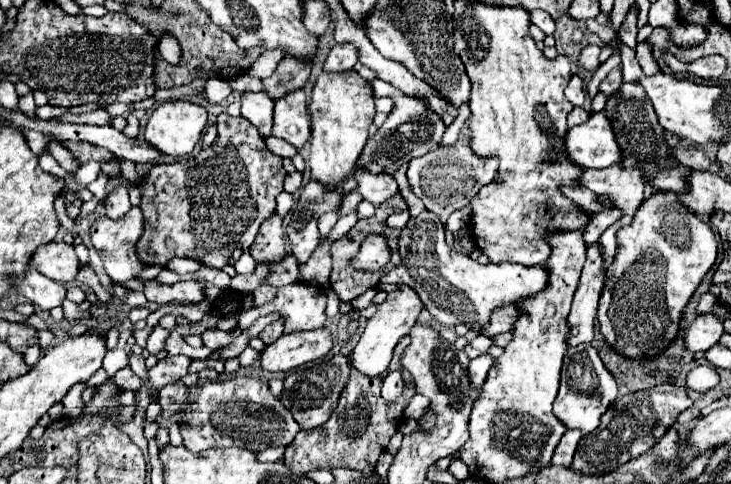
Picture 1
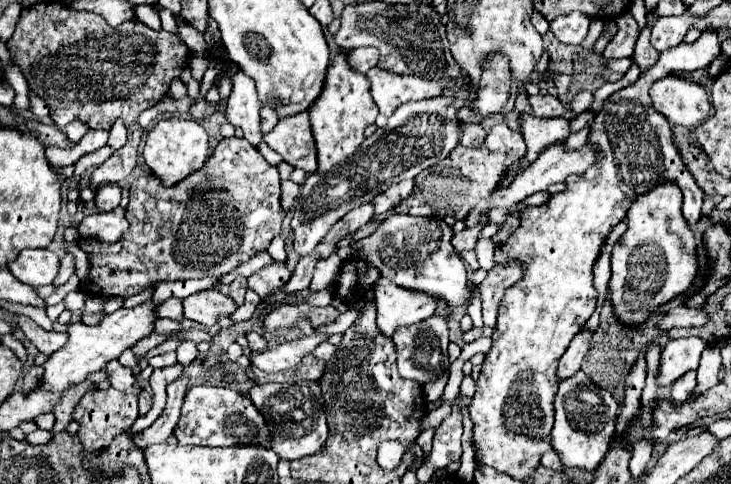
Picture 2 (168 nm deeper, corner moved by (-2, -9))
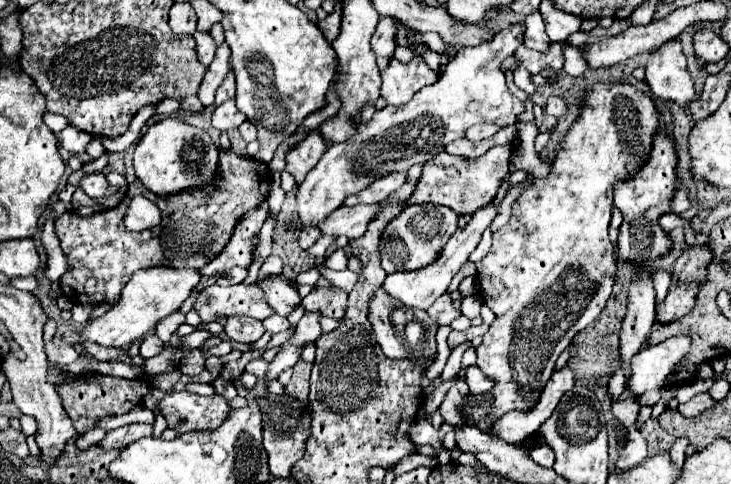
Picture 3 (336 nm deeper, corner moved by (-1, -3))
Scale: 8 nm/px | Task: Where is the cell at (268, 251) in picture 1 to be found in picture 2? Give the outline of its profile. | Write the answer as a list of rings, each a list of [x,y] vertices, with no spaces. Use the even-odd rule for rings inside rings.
[[[275,260],[273,264],[267,264],[249,276],[249,288],[253,292],[257,292],[261,298],[267,298],[267,294],[281,288],[289,280],[289,276],[291,276],[291,272],[289,272],[287,264]]]

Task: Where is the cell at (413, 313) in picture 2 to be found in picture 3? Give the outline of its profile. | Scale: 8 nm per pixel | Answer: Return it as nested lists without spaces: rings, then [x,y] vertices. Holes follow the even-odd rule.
[[[494,204],[480,208],[480,210],[470,218],[470,222],[468,222],[468,226],[466,226],[464,230],[452,234],[452,238],[450,238],[448,244],[442,248],[442,252],[438,254],[438,260],[434,260],[434,264],[428,264],[426,268],[420,268],[420,270],[414,270],[414,272],[394,272],[394,274],[388,274],[386,280],[384,280],[384,290],[386,290],[390,296],[394,296],[394,298],[398,298],[400,302],[404,302],[406,306],[414,306],[414,308],[426,310],[430,304],[434,304],[436,298],[440,298],[440,296],[448,290],[454,274],[456,274],[456,272],[460,270],[460,266],[468,260],[470,252],[474,252],[474,248],[478,246],[478,242],[480,242],[480,238],[482,238],[482,232],[486,230],[486,226],[492,224],[494,214],[496,214],[496,206],[494,206]]]

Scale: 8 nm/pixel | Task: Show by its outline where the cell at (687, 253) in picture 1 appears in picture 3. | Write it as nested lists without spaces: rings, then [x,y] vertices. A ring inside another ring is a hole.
[[[658,130],[654,134],[654,148],[650,150],[650,160],[632,176],[630,180],[614,184],[614,206],[622,212],[624,220],[618,236],[618,256],[630,260],[656,260],[670,252],[672,240],[658,226],[658,218],[670,210],[670,202],[676,192],[676,146],[674,142]]]

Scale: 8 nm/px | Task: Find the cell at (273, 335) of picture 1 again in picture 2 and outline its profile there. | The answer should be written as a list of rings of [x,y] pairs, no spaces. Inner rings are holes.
[[[247,332],[247,340],[249,340],[249,348],[253,352],[267,350],[267,340],[265,340],[263,334],[259,334],[259,332]]]

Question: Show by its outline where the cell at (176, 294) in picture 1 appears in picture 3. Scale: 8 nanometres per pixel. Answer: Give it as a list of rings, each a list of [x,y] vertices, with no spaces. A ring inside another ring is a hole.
[[[238,284],[238,286],[210,286],[210,296],[198,296],[194,310],[200,314],[202,322],[214,322],[216,316],[250,316],[256,320],[266,320],[274,314],[270,304],[266,304],[266,296],[262,288],[256,284]]]

